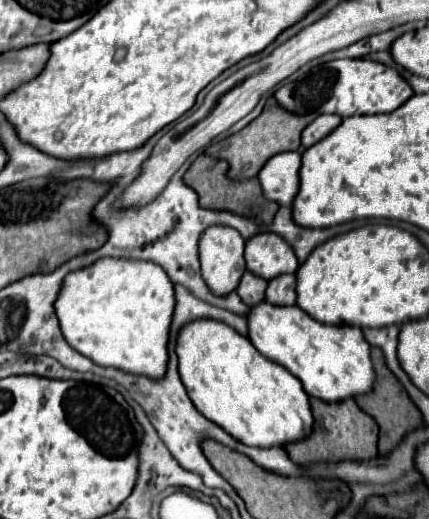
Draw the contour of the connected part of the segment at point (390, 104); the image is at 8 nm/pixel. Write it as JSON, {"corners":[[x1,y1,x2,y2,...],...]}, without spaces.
{"corners":[[332,60,314,66,302,78,280,86,274,94,276,102,292,114,338,114,342,118,354,114,384,114,402,106,412,96,410,84,400,78,394,68,372,60]]}

